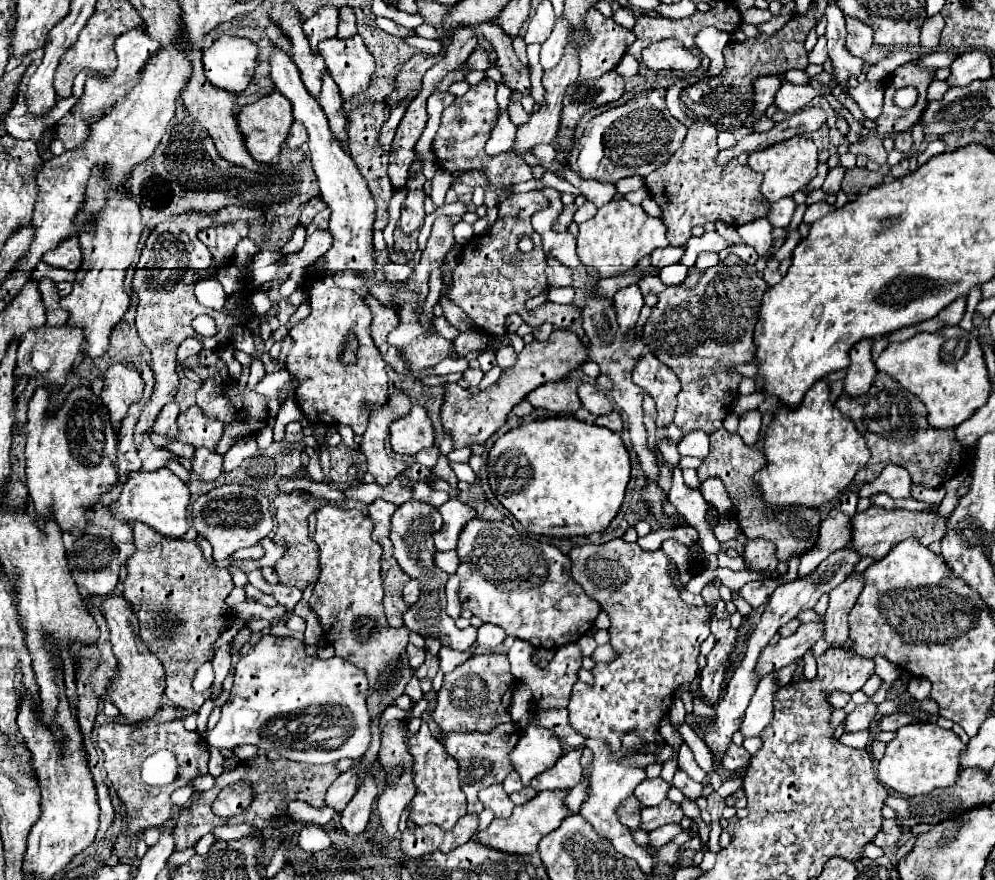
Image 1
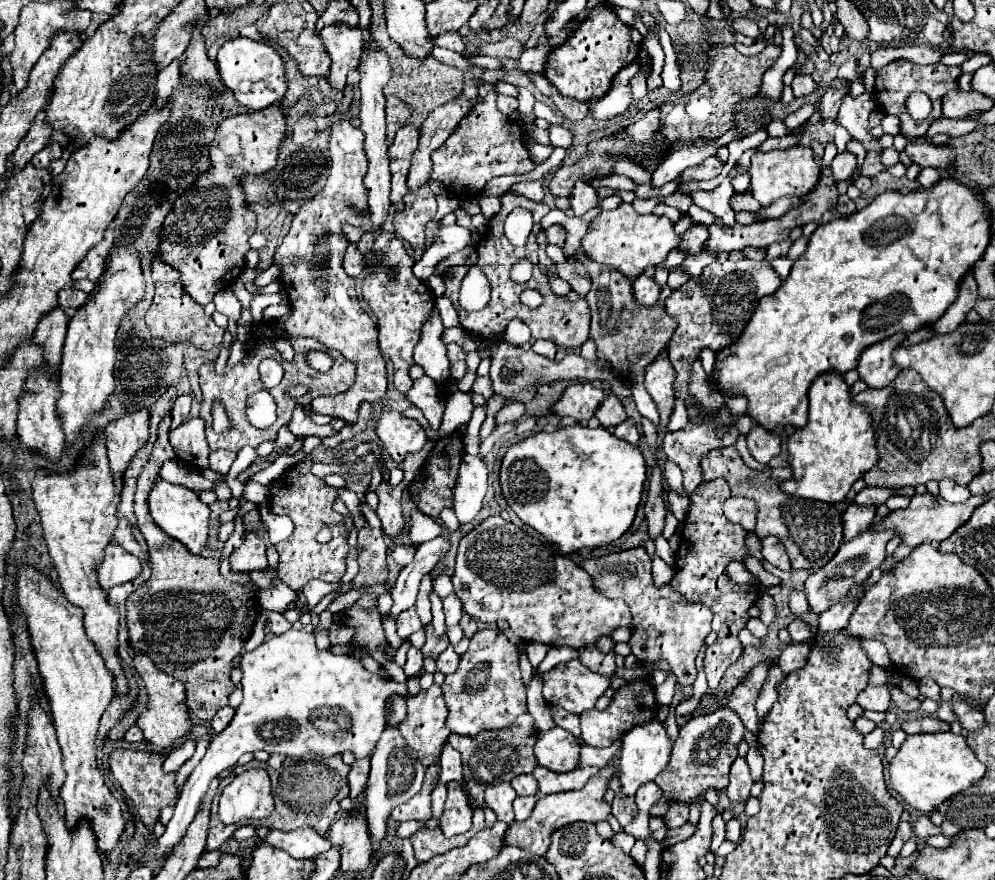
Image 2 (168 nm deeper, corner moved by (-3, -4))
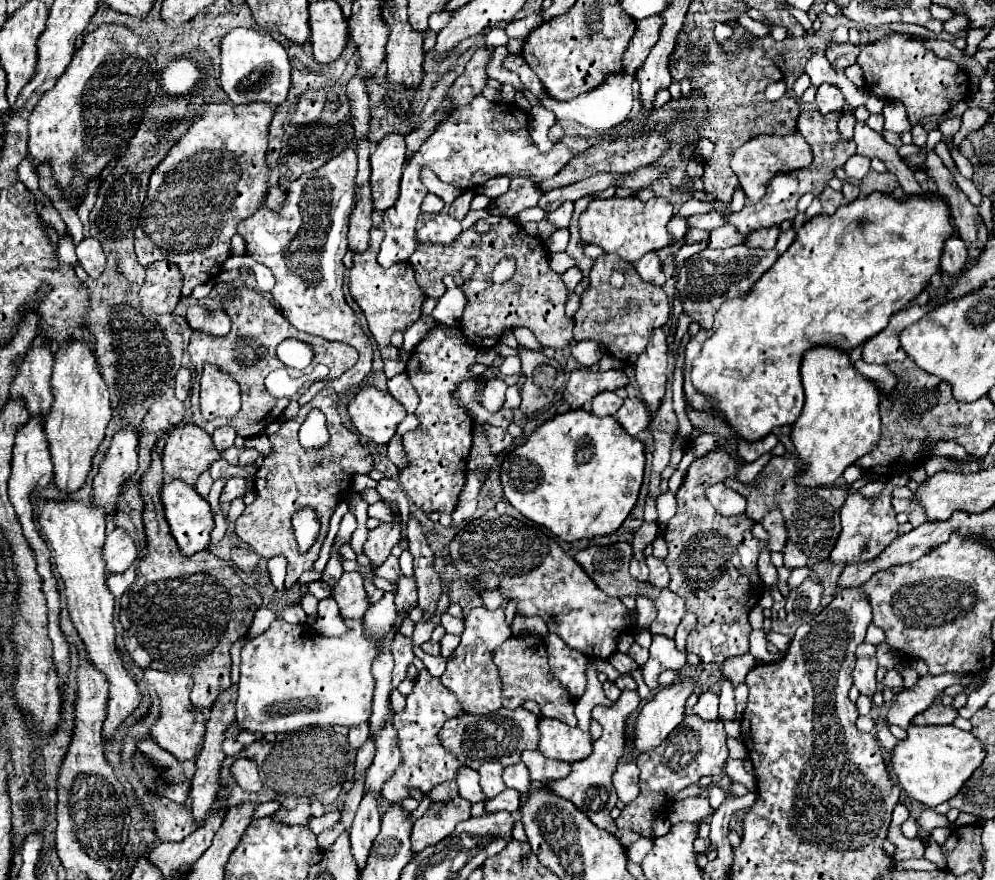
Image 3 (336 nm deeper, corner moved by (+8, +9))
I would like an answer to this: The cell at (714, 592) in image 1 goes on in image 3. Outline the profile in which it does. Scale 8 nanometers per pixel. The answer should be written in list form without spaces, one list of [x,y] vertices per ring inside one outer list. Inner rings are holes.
[[[711,451],[693,461],[675,495],[677,513],[663,533],[669,549],[669,555],[665,557],[665,565],[671,573],[669,589],[679,597],[685,597],[687,611],[697,617],[697,625],[687,637],[687,653],[699,655],[703,663],[723,663],[727,657],[749,651],[751,625],[747,617],[763,593],[763,583],[757,573],[757,557],[761,551],[757,547],[761,547],[761,543],[751,533],[755,521],[745,515],[723,517],[705,497],[707,487],[725,481],[727,477],[737,479],[737,467],[739,463],[723,451]],[[737,547],[751,547],[753,563],[749,567],[743,567]]]

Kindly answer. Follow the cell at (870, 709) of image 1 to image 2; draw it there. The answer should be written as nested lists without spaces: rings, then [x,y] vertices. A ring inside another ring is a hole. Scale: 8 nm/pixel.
[[[868,686],[858,694],[856,704],[860,704],[864,710],[886,712],[890,706],[890,692],[886,686]]]

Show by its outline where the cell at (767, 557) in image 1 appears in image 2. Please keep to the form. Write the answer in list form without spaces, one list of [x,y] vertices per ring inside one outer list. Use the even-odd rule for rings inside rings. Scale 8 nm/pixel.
[[[776,536],[762,538],[762,556],[780,570],[790,570],[790,560],[784,550],[784,544]]]

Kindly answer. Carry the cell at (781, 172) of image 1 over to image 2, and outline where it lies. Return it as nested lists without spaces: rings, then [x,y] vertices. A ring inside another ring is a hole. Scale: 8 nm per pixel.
[[[792,146],[786,150],[772,150],[772,152],[756,152],[752,156],[752,166],[750,166],[750,194],[762,204],[770,206],[774,200],[782,196],[802,196],[808,194],[820,178],[820,168],[816,164],[814,152],[810,146]]]

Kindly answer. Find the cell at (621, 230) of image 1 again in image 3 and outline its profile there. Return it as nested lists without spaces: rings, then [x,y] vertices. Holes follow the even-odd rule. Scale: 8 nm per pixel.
[[[637,197],[595,199],[579,217],[581,239],[585,243],[599,245],[605,253],[617,253],[625,261],[633,263],[645,253],[663,249],[673,243],[673,237],[667,231],[667,223],[671,221],[671,217],[673,205],[665,197],[653,197],[649,201],[641,201]]]

